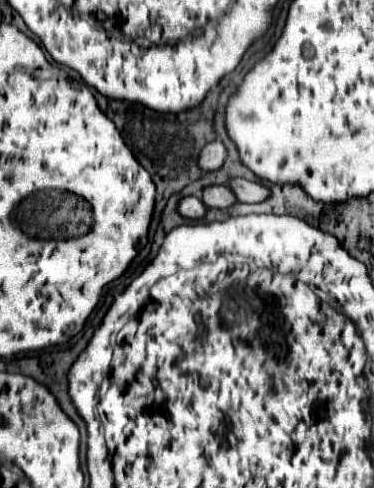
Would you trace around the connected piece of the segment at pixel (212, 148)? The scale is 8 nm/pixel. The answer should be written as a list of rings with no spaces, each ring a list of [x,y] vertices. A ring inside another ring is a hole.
[[[212,141],[208,143],[202,151],[200,151],[200,157],[198,157],[198,167],[202,171],[214,171],[218,169],[226,159],[226,149],[220,141]]]

